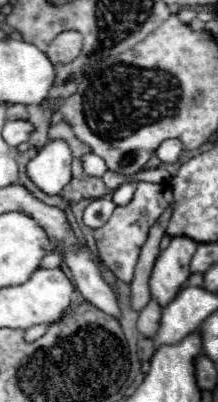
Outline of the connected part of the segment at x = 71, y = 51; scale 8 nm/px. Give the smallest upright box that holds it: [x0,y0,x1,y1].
[46,32,82,64]

